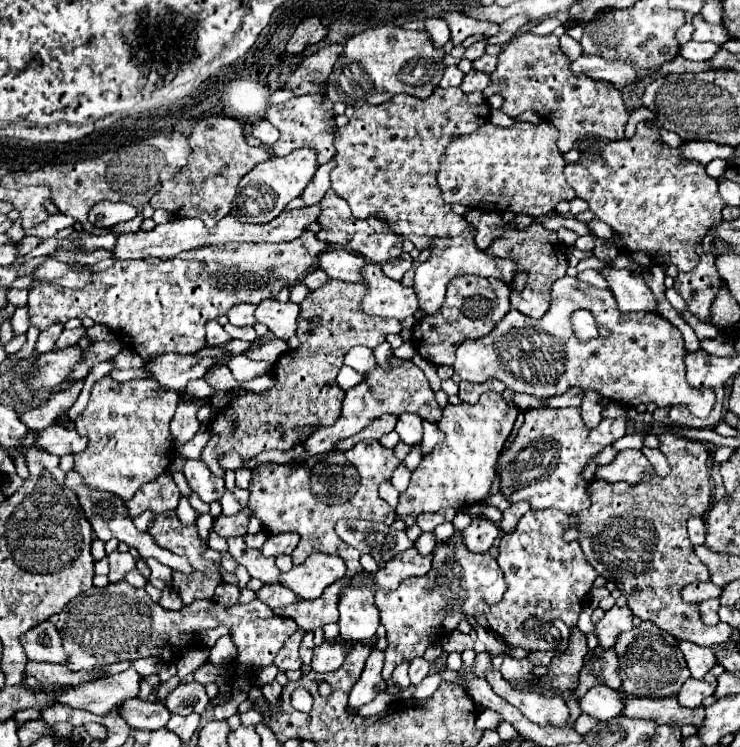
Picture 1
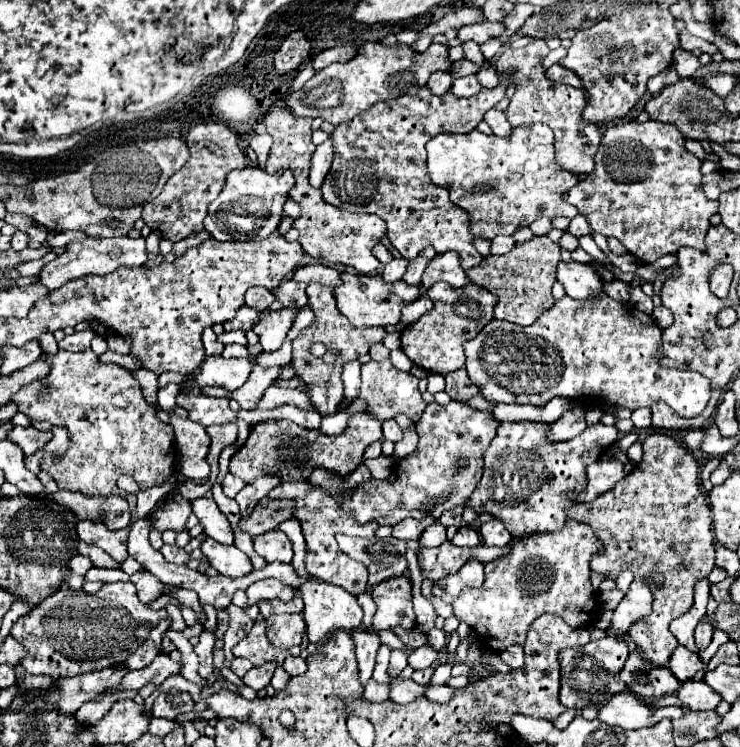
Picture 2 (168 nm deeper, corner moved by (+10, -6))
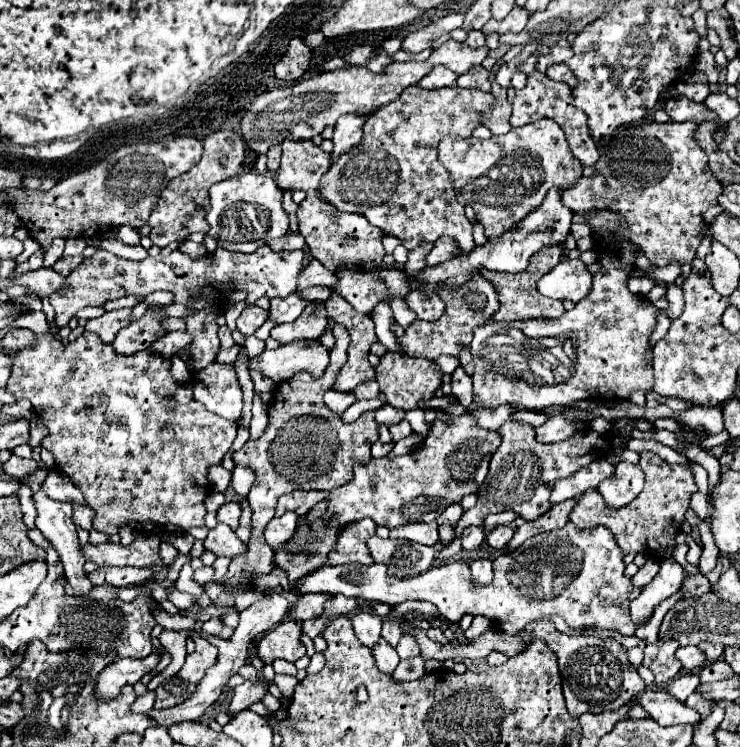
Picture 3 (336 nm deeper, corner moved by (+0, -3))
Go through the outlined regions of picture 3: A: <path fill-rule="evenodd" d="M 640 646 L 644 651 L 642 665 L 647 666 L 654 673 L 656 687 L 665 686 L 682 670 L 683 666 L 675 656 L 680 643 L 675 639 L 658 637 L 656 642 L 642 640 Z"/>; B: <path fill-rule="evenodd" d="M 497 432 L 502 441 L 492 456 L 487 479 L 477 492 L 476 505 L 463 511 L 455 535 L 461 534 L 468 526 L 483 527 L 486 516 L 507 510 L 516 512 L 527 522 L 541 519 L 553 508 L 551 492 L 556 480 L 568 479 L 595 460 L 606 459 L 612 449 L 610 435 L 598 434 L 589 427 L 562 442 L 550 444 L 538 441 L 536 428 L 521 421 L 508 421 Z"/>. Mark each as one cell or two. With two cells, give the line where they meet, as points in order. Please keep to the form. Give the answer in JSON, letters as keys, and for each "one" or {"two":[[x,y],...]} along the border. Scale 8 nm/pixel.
{"A":"one","B":"one"}

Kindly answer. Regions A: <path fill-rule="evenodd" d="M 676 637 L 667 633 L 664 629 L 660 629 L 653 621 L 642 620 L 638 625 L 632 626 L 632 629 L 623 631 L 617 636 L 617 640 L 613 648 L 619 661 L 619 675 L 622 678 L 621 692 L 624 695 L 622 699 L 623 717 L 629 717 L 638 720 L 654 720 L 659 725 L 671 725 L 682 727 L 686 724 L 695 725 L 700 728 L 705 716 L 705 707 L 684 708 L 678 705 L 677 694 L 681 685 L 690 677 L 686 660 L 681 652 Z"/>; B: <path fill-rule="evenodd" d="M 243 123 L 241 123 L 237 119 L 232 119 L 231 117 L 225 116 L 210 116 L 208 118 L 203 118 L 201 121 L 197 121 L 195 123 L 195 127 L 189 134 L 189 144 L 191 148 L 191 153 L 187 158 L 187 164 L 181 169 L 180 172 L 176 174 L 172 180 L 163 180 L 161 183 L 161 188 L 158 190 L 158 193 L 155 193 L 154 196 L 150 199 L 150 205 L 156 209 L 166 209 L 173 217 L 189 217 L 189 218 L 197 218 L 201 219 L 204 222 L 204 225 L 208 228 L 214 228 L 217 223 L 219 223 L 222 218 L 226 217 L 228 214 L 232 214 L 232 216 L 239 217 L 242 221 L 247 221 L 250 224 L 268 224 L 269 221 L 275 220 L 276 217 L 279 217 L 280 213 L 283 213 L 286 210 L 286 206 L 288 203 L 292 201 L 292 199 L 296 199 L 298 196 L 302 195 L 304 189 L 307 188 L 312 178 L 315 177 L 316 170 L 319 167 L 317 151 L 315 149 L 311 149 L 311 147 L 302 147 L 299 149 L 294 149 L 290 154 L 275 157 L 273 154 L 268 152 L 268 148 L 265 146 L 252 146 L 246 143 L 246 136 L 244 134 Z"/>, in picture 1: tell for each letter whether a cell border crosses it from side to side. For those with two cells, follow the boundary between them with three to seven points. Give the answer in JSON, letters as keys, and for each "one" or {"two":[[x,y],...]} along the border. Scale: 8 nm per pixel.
{"A":{"two":[[624,695],[640,697],[676,696]]},"B":{"two":[[273,156],[256,164],[237,183],[235,196],[231,202],[231,213]]}}

